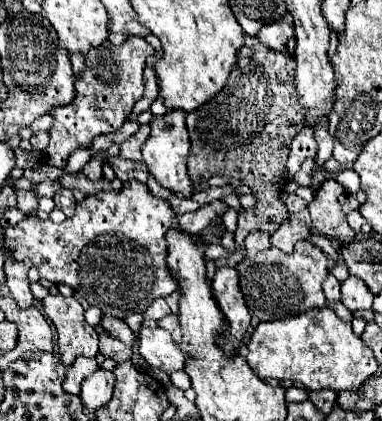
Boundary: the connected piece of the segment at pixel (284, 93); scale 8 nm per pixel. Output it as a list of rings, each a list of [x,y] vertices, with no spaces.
[[[244,35],[244,45],[224,89],[206,105],[188,113],[186,127],[192,143],[188,175],[194,185],[206,183],[214,175],[234,177],[248,185],[258,199],[254,211],[240,213],[238,217],[236,247],[242,247],[244,237],[252,231],[272,235],[288,219],[288,209],[280,195],[288,183],[286,159],[290,141],[302,129],[302,107],[298,89],[294,89],[294,59],[262,47],[256,37]]]

